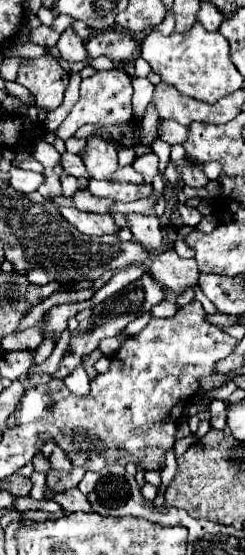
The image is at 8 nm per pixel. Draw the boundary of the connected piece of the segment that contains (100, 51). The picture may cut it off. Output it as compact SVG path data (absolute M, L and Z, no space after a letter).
M104 31L96 33L86 43L90 59L94 57L108 57L112 61L134 61L140 55L140 45L136 39L130 37L130 33L118 33L118 31Z

